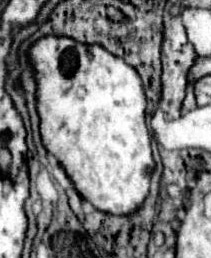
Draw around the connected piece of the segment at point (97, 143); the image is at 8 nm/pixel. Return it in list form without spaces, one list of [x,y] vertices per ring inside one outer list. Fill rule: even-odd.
[[[45,36],[37,42],[31,44],[29,48],[29,60],[33,64],[33,74],[35,74],[35,98],[37,98],[37,114],[39,114],[39,130],[41,130],[41,140],[43,140],[43,146],[47,148],[49,154],[53,154],[61,168],[65,170],[65,174],[73,180],[77,192],[89,200],[97,210],[101,212],[109,212],[109,214],[131,214],[135,212],[145,196],[149,194],[149,174],[151,170],[155,168],[155,162],[153,162],[153,156],[151,156],[151,134],[147,130],[147,124],[145,124],[145,106],[147,106],[147,100],[145,100],[145,92],[143,92],[143,84],[141,84],[141,78],[137,74],[137,70],[133,66],[129,66],[127,62],[123,62],[123,58],[119,56],[113,56],[109,50],[105,50],[103,46],[95,46],[95,44],[81,44],[81,42],[75,42],[73,38],[67,38],[67,36]]]

